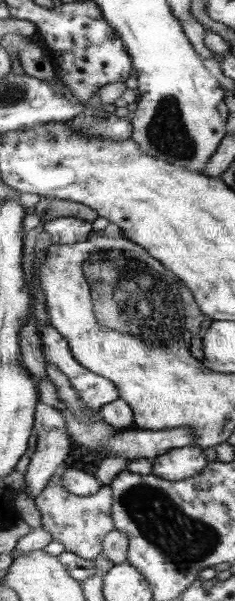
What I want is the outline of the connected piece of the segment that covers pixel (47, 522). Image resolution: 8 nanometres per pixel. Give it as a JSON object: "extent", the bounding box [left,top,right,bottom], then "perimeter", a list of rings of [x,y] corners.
{"extent":[34,465,115,560],"perimeter":[[[60,465],[56,474],[46,484],[46,488],[43,488],[42,492],[34,498],[42,515],[42,528],[52,533],[53,540],[64,544],[66,551],[74,552],[86,560],[94,560],[98,554],[102,553],[104,537],[115,529],[111,518],[112,492],[105,489],[92,496],[72,494],[62,486],[62,475],[66,470],[68,466]]]}

